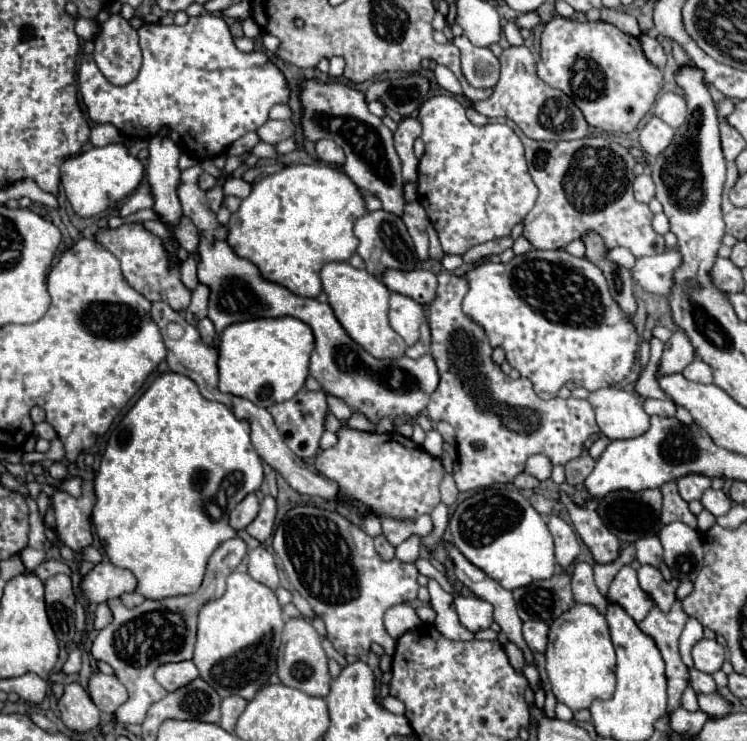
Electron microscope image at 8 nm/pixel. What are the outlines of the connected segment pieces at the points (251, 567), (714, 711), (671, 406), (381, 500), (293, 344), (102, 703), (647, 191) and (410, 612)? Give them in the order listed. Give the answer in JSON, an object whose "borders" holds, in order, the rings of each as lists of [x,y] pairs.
{"borders":[[[[255,548],[249,552],[249,562],[247,562],[247,570],[249,576],[255,578],[261,584],[271,586],[273,590],[279,586],[279,574],[277,574],[277,566],[275,566],[275,558],[273,554],[269,554],[265,548]]],[[[699,694],[697,698],[699,698],[699,708],[707,712],[711,718],[723,718],[723,714],[729,714],[731,710],[731,704],[725,702],[719,694],[709,694],[709,696]]],[[[663,398],[663,400],[645,400],[645,412],[649,416],[653,416],[653,414],[657,414],[657,416],[675,416],[677,406],[669,398]]],[[[351,428],[339,430],[337,436],[339,442],[333,448],[315,456],[315,468],[339,484],[345,500],[359,500],[377,514],[393,518],[417,518],[429,514],[441,502],[439,482],[443,478],[443,464],[413,440],[397,432],[375,434]]],[[[255,318],[231,324],[219,336],[219,390],[243,396],[257,406],[269,408],[271,402],[291,400],[309,376],[309,356],[315,348],[311,326],[293,318]]],[[[101,672],[91,676],[87,690],[95,706],[99,706],[99,710],[107,714],[113,714],[129,698],[127,688],[115,676],[107,676]]],[[[647,172],[635,178],[633,190],[635,190],[635,198],[639,202],[649,202],[655,196],[655,184],[653,184],[653,180],[651,180],[651,176]]],[[[399,604],[399,606],[393,606],[391,610],[387,610],[385,614],[385,628],[389,632],[391,638],[399,638],[403,636],[405,632],[421,626],[423,622],[419,620],[415,608],[411,608],[409,604]]]]}

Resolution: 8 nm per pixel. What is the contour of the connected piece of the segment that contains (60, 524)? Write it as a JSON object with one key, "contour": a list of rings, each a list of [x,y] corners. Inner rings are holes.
{"contour":[[[91,480],[83,482],[81,498],[73,498],[67,492],[55,492],[51,496],[51,504],[57,518],[55,530],[59,538],[75,552],[93,544],[91,512],[93,512],[95,500],[97,498],[95,498]]]}

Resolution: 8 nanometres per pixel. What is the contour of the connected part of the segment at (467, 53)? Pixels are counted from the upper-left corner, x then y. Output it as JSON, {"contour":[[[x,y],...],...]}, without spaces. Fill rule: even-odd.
{"contour":[[[459,36],[453,44],[461,53],[461,69],[471,85],[493,87],[499,80],[500,64],[489,48],[479,48],[469,42],[467,36]]]}

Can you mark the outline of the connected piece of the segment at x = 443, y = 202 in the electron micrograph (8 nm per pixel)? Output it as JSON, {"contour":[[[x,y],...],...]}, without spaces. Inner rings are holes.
{"contour":[[[453,96],[429,98],[419,108],[419,120],[423,126],[421,140],[425,142],[425,154],[419,160],[417,202],[425,208],[431,224],[435,226],[443,252],[463,254],[471,246],[509,236],[513,226],[527,216],[537,198],[537,186],[527,170],[519,136],[507,124],[475,126],[465,116],[465,108]]]}

